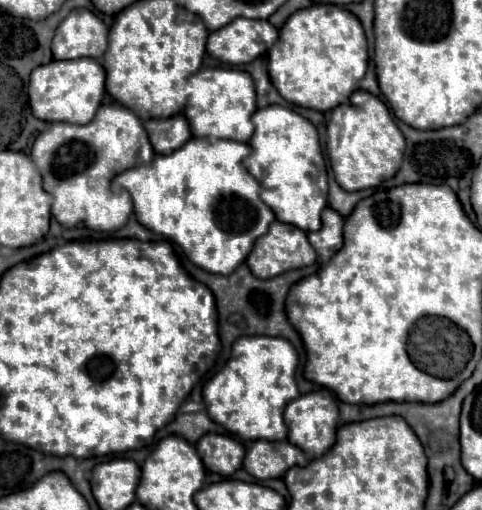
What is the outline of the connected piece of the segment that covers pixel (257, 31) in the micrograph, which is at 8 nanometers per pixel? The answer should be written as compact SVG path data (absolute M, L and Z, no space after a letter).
M236 18L228 26L210 32L206 52L226 64L248 64L266 54L278 40L278 30L268 20Z

